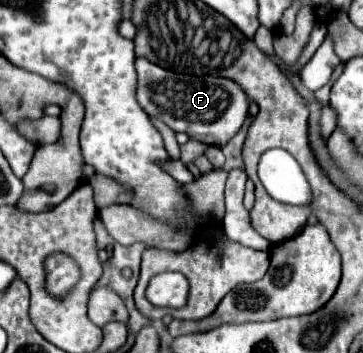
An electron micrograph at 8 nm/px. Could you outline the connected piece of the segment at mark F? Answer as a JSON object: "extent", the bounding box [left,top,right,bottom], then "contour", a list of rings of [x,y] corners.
{"extent":[135,58,249,146],"contour":[[[145,58],[135,62],[139,74],[137,100],[141,108],[163,120],[175,132],[185,132],[189,138],[211,146],[227,144],[243,126],[249,114],[249,98],[237,82],[219,76],[189,76],[165,70],[157,64],[151,64]]]}

